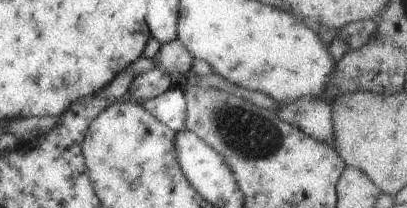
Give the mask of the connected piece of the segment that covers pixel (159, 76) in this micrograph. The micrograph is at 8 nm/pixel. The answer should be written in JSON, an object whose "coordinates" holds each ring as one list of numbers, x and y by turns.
{"coordinates":[[156,67,132,80,128,98,142,103,155,98,174,86,176,85,171,81,168,73,164,72,160,67]]}

